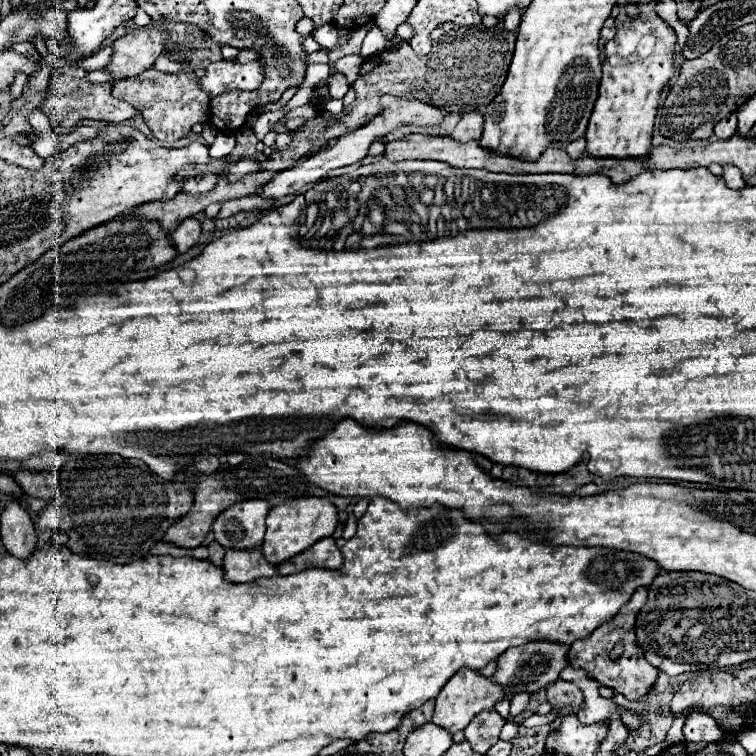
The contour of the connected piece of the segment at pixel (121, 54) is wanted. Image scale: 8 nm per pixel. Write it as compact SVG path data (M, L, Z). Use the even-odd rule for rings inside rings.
M136 29L116 39L112 45L112 59L106 65L112 81L130 79L150 69L162 53L166 39L168 33L158 29Z

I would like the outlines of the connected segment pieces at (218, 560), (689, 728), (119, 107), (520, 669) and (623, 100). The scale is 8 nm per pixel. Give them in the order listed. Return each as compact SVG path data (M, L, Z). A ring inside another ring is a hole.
M212 541L210 545L208 545L208 561L212 561L214 565L218 565L218 567L222 567L222 561L224 561L224 547L220 547L216 541Z
M692 711L684 723L684 737L686 741L694 743L708 743L708 741L720 741L722 733L718 723L708 713Z
M58 75L58 77L54 77L54 85L48 89L46 99L40 103L40 111L44 111L48 115L52 127L58 135L70 133L72 127L78 121L84 121L84 119L106 121L106 123L122 123L122 121L138 115L138 111L132 105L128 105L120 99L114 99L112 93L110 93L110 87L112 87L110 83L90 85L84 79L70 79L66 75Z
M530 641L524 647L512 647L512 649L508 649L498 659L496 673L492 675L492 681L498 681L498 685L508 693L508 697L504 697L504 701L498 701L494 709L504 719L508 719L508 707L510 707L510 697L512 695L522 693L522 691L534 695L540 689L546 689L548 685L552 685L558 679L560 671L568 665L566 653L568 653L566 645L558 645L558 643L550 643L550 641Z
M640 3L640 17L630 19L624 13L624 5L620 5L620 15L616 17L616 37L606 43L606 61L602 63L602 81L600 81L600 93L588 123L586 131L586 153L590 157L612 157L612 159L646 159L650 155L650 141L652 141L652 129L658 109L660 91L668 83L668 79L674 75L674 43L676 33L674 29L662 21L656 11L656 3ZM614 59L622 59L622 63L612 63Z

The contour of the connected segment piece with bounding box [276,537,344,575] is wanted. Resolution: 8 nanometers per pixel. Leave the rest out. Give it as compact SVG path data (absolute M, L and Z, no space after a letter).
M332 537L320 539L318 543L314 543L308 551L300 553L298 557L278 565L278 575L292 575L292 573L300 573L304 569L310 567L322 567L322 569L340 569L344 563L340 549L336 547L336 541Z

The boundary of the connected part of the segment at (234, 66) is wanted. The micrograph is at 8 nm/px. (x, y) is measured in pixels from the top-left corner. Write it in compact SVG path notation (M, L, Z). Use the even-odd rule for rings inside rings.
M218 61L204 69L200 89L204 89L208 97L218 97L220 93L234 89L256 89L262 77L262 65L258 61L250 61L246 65L234 61Z

